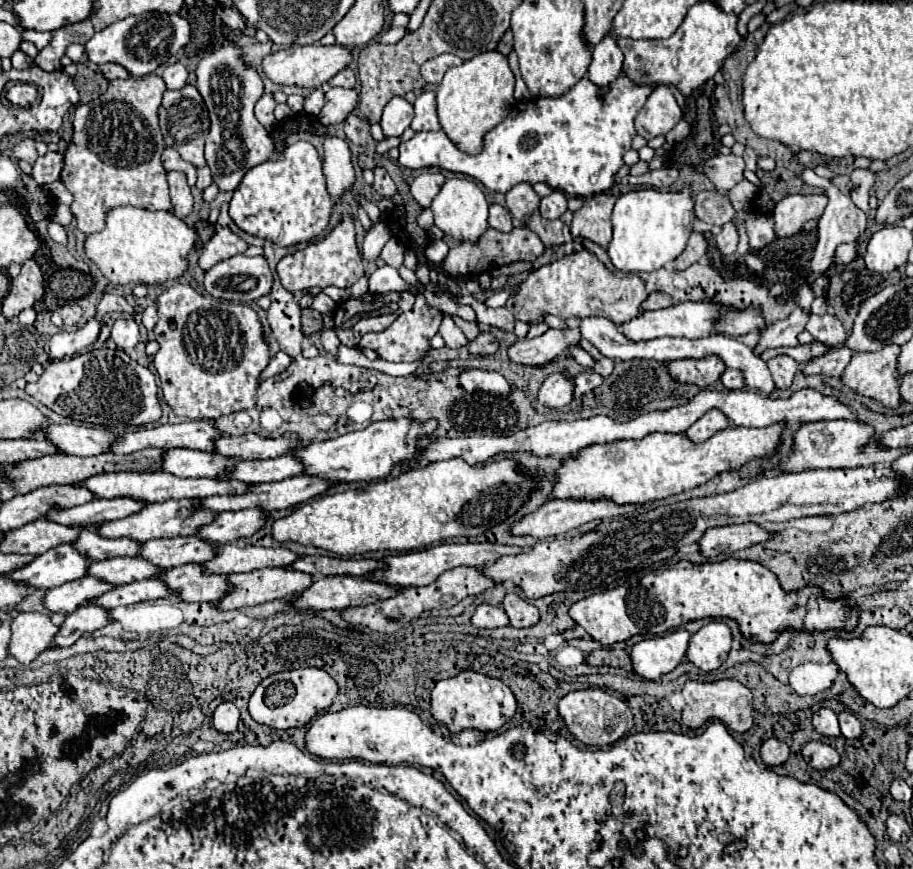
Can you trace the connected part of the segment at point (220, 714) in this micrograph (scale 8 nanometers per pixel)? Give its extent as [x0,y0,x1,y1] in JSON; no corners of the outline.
[212,702,240,734]

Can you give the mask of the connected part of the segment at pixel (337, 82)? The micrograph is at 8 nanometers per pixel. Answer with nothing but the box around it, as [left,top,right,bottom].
[328,68,356,88]

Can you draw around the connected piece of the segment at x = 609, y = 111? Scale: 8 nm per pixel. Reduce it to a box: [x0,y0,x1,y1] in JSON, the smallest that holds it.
[398,74,658,196]

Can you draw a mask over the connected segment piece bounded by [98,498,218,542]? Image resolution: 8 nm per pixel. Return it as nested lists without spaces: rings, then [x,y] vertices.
[[[182,498],[182,500],[172,500],[172,502],[162,502],[162,504],[152,504],[140,510],[138,514],[132,514],[122,520],[112,520],[104,522],[98,530],[98,534],[104,534],[106,538],[132,538],[138,542],[146,542],[152,538],[174,538],[174,536],[192,536],[198,534],[202,526],[208,526],[216,520],[216,512],[210,508],[204,508],[198,498]]]

